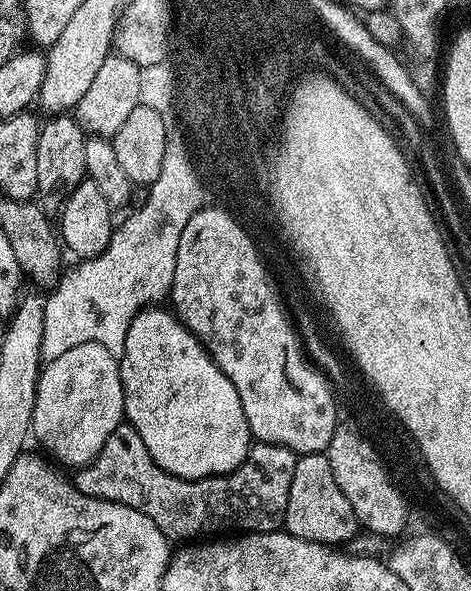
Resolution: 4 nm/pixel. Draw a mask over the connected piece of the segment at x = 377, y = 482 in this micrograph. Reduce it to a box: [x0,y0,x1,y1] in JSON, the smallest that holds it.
[327,430,411,538]

